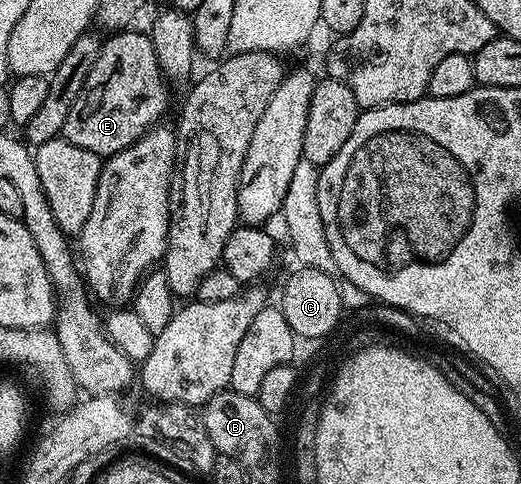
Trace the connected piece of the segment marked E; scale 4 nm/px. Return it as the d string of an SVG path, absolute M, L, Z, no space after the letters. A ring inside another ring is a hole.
M124 30L102 41L97 62L89 70L81 94L65 118L62 139L106 158L137 142L167 112L171 104L169 81L164 76L153 42L146 31Z

